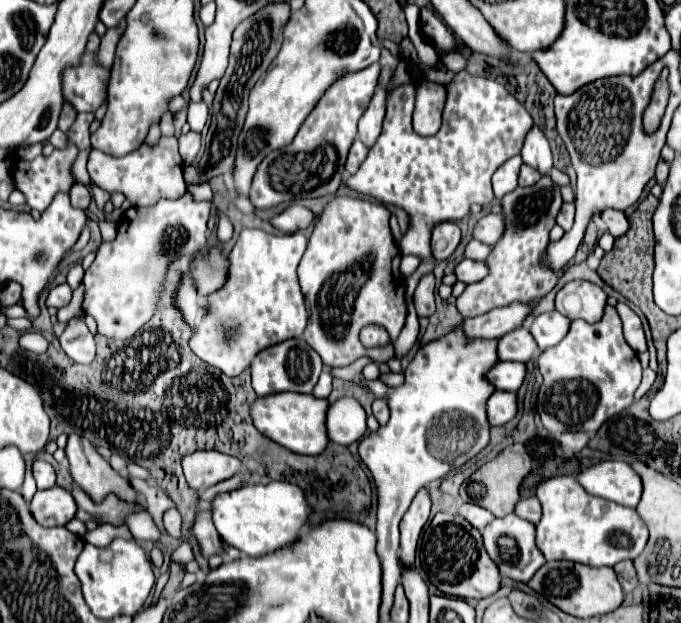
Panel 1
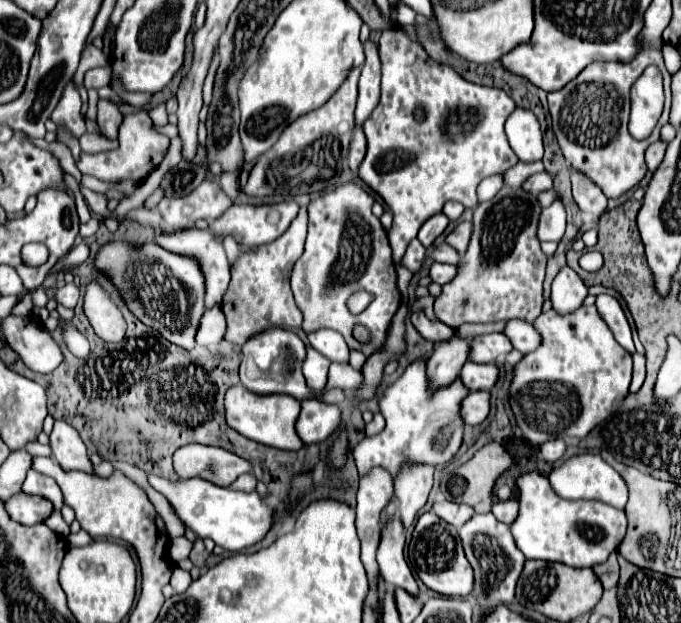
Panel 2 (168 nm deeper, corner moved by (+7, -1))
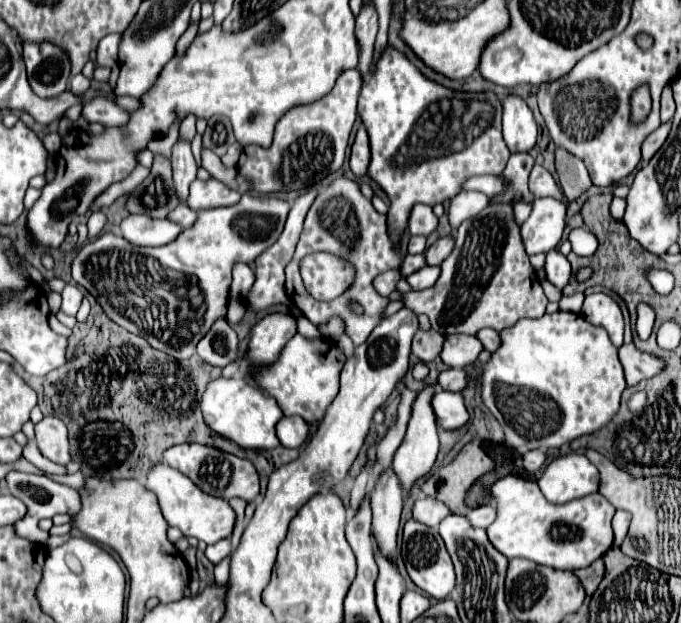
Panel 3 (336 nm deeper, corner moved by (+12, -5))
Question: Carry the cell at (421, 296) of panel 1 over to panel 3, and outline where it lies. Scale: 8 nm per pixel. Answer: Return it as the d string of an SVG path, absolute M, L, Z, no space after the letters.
M418 329L412 339L412 353L426 363L440 355L442 343L444 343L442 333L434 333L434 329L428 329L428 331Z

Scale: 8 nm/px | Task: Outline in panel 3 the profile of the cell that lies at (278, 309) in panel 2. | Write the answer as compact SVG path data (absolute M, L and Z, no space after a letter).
M310 191L306 195L300 195L292 209L290 209L290 215L288 215L288 221L286 221L286 227L282 231L282 235L278 237L278 241L274 245L270 245L256 261L254 261L254 285L250 289L250 293L246 295L246 305L252 309L252 311L264 311L264 309L270 309L272 305L284 305L288 311L290 311L290 299L286 297L286 289L284 289L284 267L290 263L292 255L294 255L294 247L298 243L298 237L302 233L302 223L304 223L304 217L312 205L316 197L316 191Z

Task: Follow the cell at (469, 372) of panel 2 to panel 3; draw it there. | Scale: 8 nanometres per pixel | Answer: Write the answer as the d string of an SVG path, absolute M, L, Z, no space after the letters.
M448 369L440 373L438 383L444 391L464 391L468 387L468 375L464 369Z

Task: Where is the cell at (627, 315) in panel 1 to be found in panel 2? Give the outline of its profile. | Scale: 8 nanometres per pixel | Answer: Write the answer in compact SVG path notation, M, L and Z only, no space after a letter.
M597 295L597 301L595 301L595 307L597 307L597 313L599 317L609 325L609 329L613 331L617 343L627 349L629 353L635 353L635 347L633 347L633 339L631 339L631 327L627 323L627 317L619 305L619 301L611 295Z

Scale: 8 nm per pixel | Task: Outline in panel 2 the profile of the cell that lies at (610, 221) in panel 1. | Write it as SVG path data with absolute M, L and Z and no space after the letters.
M571 169L571 183L573 183L573 199L579 205L581 211L591 213L595 219L607 209L607 197L601 193L589 177L585 177L581 171Z

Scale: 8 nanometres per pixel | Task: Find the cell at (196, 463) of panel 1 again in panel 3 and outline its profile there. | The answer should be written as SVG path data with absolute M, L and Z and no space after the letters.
M182 443L182 445L174 445L164 453L164 461L178 469L180 473L184 473L186 477L190 477L204 493L210 493L214 497L222 497L222 499L232 499L232 497L242 497L246 501L254 501L260 485L258 485L258 473L254 469L254 465L246 459L240 459L236 455L224 453L216 447L208 447L208 445L198 445L198 443Z

